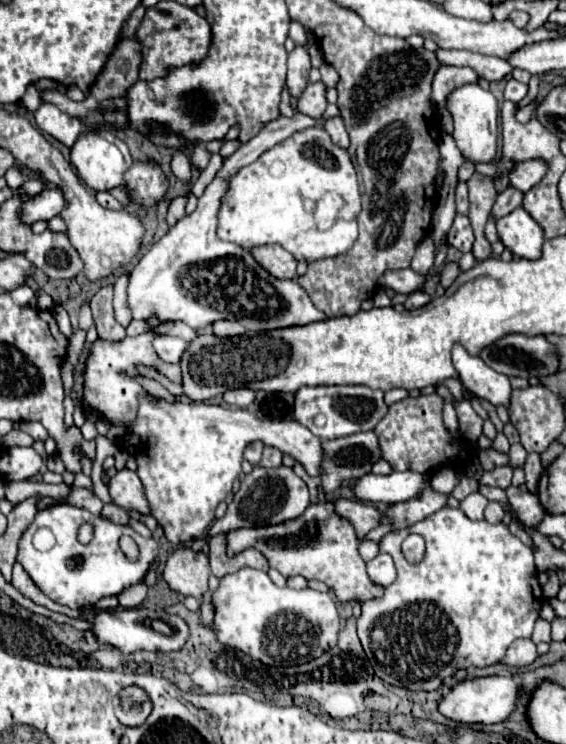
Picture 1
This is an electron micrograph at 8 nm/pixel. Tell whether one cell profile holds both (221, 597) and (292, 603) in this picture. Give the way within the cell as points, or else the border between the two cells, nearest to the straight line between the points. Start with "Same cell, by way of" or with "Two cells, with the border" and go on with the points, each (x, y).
Same cell, by way of (256, 595)

